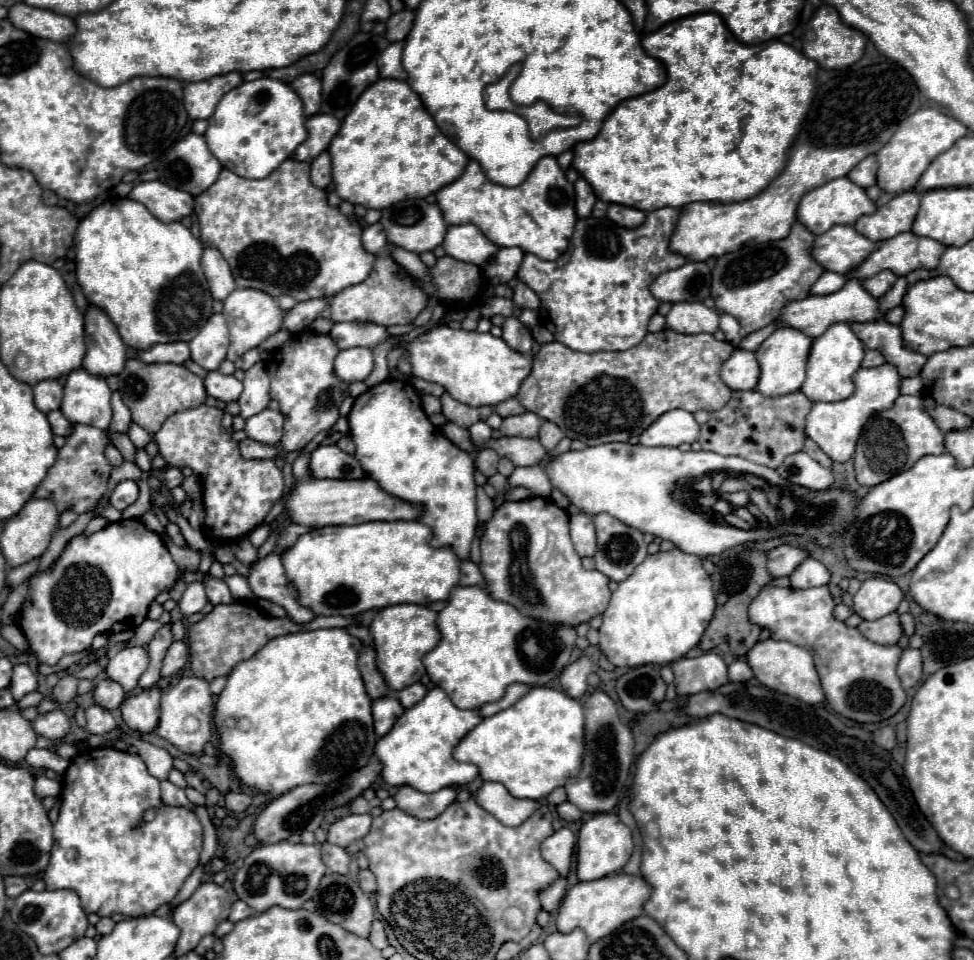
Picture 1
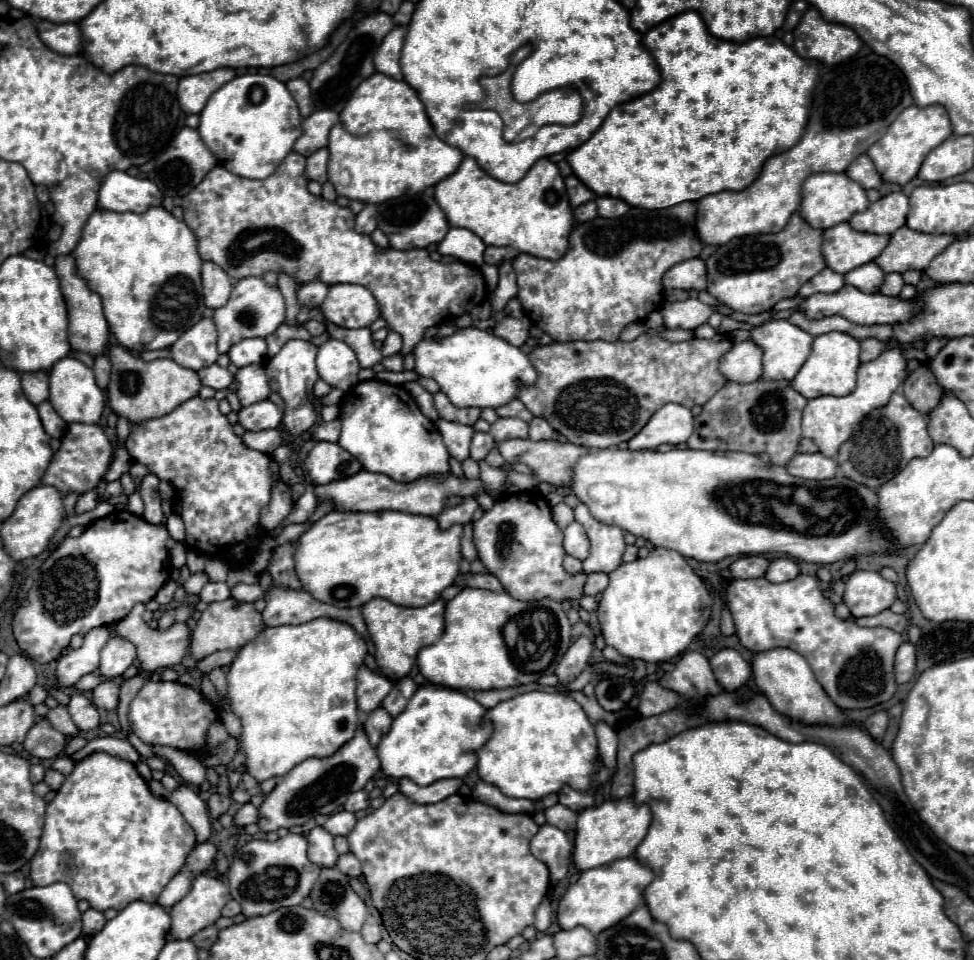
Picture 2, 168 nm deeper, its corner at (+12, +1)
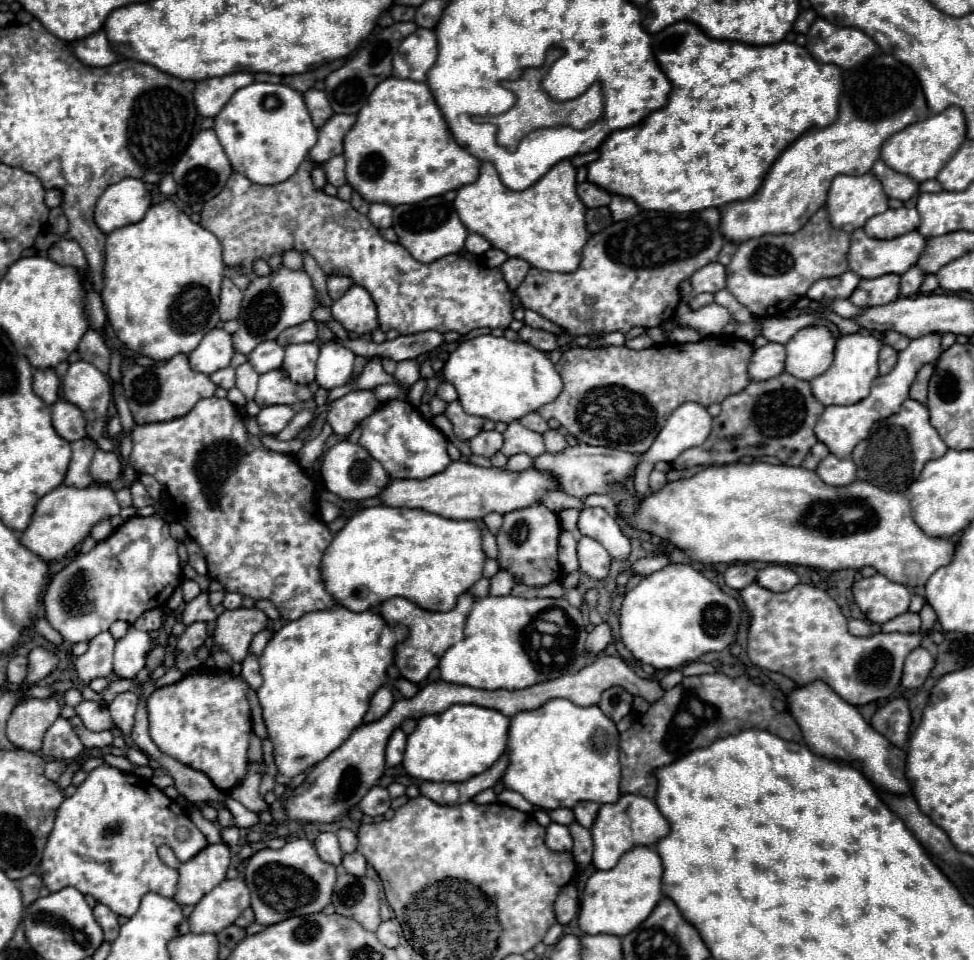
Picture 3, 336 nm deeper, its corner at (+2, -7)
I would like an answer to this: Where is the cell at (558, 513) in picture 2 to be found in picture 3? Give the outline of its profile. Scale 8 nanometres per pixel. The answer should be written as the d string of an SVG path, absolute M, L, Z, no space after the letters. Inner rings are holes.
M563 530L559 536L559 562L565 574L571 574L575 570L579 570L579 562L577 562L577 540L571 532Z

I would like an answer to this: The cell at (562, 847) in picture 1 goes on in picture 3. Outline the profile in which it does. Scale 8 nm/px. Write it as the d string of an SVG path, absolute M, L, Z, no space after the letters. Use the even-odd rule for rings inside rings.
M551 822L547 826L547 836L545 836L545 844L555 850L555 852L565 852L573 848L573 838L569 834L569 828L557 822Z

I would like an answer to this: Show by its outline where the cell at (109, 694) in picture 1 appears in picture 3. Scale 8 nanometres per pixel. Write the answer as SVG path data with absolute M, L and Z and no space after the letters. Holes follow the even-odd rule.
M123 692L109 704L109 712L113 716L113 722L125 736L131 734L137 702L139 702L139 698L135 696L135 692Z

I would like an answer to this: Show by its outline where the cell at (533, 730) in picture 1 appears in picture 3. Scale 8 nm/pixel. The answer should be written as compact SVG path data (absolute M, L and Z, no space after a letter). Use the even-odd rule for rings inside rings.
M549 700L537 710L519 712L511 718L509 726L509 768L503 776L507 788L527 796L531 804L543 810L553 808L573 808L577 802L597 802L611 804L619 800L619 732L615 722L607 718L599 706L577 706L569 700Z

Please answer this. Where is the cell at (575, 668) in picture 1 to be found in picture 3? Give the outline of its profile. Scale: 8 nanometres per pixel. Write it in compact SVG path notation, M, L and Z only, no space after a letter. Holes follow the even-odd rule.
M601 622L601 624L597 624L597 626L589 632L585 646L587 646L587 650L591 650L591 652L601 652L601 650L607 648L607 644L611 642L611 638L613 638L613 634L611 634L609 622Z

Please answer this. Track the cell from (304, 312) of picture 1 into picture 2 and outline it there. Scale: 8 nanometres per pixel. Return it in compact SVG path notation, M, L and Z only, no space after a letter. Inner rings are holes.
M311 282L311 284L303 284L297 290L297 302L301 308L317 308L325 296L327 296L327 286L321 282Z

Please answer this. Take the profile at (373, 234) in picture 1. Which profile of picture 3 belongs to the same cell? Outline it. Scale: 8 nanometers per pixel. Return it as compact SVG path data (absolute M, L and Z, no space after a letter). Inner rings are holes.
M373 202L369 208L367 218L377 226L377 228L389 228L393 222L393 206L383 204L383 202Z

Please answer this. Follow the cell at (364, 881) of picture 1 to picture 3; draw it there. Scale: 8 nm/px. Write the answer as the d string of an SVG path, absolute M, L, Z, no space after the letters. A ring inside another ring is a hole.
M351 852L351 854L345 854L343 856L343 862L341 862L341 868L353 876L365 876L365 868L367 868L367 862L365 862L365 856L361 852Z

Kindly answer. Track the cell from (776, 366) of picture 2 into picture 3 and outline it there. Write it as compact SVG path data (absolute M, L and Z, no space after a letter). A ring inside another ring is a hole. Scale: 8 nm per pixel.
M805 326L787 344L785 372L801 380L813 380L833 362L837 336L827 326Z

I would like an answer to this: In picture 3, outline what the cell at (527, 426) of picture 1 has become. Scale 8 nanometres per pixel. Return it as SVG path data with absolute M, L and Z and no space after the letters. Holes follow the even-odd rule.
M511 422L507 426L507 430L503 432L503 448L501 452L505 456L513 456L513 454L519 454L519 452L525 452L527 456L531 458L537 458L541 454L545 454L545 444L543 444L543 436L529 430L529 428L523 428L519 422Z

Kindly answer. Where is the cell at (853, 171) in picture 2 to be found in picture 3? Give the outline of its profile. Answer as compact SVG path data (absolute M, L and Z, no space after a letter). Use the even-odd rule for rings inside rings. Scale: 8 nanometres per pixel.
M877 160L877 164L873 166L871 172L875 172L875 176L879 176L879 180L883 180L883 190L887 192L889 198L897 198L897 200L905 202L919 192L919 182L915 182L913 178L909 178L905 174L891 170L881 160Z

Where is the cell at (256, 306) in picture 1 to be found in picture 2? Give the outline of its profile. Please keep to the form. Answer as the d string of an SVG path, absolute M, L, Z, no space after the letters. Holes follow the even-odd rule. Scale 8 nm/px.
M249 276L235 284L229 302L215 310L213 320L215 320L217 332L219 332L219 340L217 340L219 354L227 354L229 348L233 344L237 344L239 340L265 338L269 334L273 334L277 330L277 326L285 320L285 300L283 300L281 292L275 288L269 288L263 282L263 278Z

